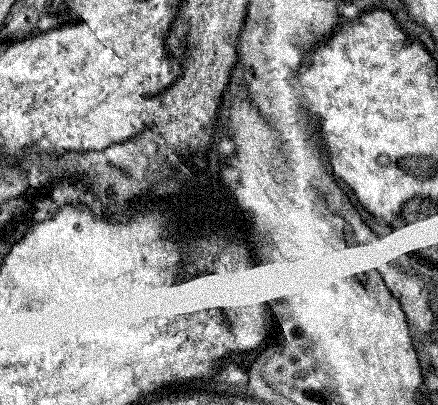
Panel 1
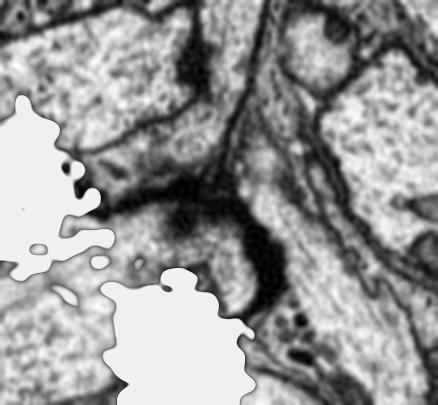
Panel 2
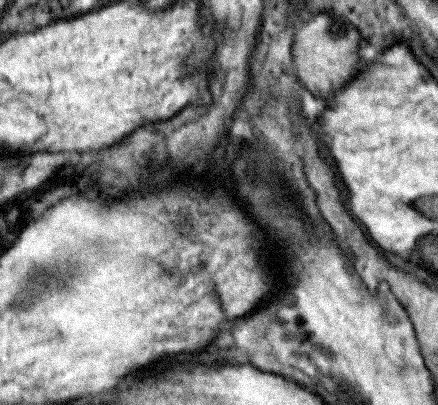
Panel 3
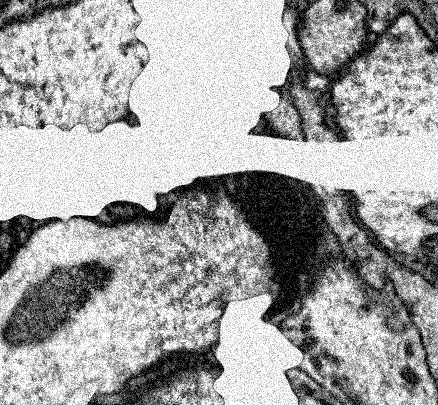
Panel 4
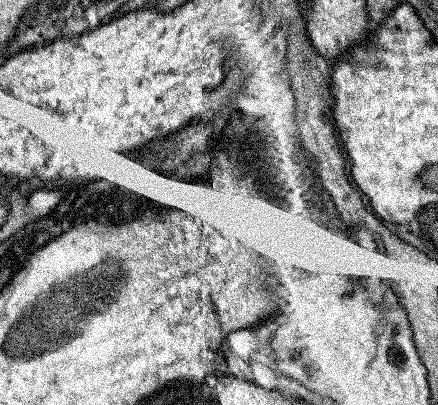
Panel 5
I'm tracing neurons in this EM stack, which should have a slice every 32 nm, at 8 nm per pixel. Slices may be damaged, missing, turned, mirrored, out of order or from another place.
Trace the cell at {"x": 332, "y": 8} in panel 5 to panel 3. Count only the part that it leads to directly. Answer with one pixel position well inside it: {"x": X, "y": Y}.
{"x": 325, "y": 50}

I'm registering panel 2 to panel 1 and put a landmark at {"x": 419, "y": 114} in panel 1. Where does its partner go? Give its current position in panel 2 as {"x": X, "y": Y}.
{"x": 434, "y": 157}

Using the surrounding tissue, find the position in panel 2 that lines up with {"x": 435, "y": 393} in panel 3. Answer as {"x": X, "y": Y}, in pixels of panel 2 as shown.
{"x": 435, "y": 393}

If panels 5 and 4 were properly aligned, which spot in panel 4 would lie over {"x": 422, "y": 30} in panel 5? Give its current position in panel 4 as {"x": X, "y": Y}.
{"x": 424, "y": 38}

